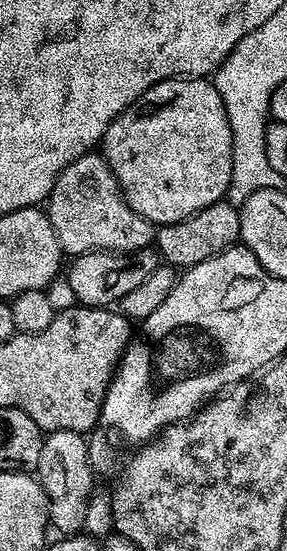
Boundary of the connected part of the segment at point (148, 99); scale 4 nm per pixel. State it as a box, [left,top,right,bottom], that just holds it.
[100,77,232,226]

